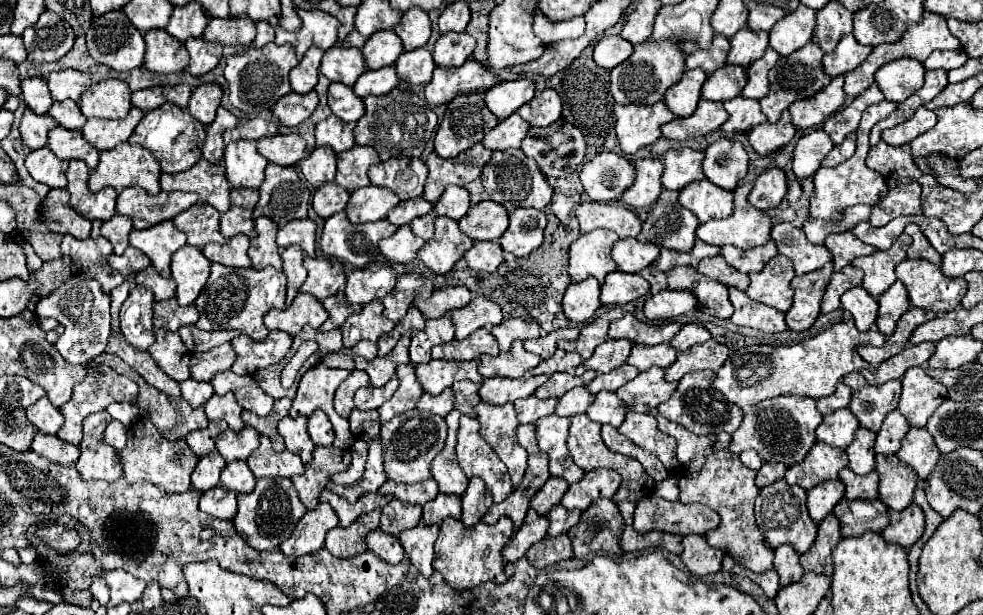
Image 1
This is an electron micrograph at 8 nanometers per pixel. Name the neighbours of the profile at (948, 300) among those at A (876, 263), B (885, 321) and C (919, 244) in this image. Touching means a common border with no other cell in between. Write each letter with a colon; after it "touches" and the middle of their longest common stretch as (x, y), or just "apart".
A: touches (895, 267)
B: touches (906, 291)
C: touches (923, 260)

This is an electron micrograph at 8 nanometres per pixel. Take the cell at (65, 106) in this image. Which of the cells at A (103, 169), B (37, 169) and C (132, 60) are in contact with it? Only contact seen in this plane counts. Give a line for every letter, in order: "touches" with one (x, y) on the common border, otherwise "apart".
A: apart
B: apart
C: apart

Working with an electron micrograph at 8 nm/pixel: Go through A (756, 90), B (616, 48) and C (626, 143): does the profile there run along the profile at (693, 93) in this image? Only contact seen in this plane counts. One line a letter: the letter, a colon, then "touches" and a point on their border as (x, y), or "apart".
A: apart
B: apart
C: touches (669, 108)

